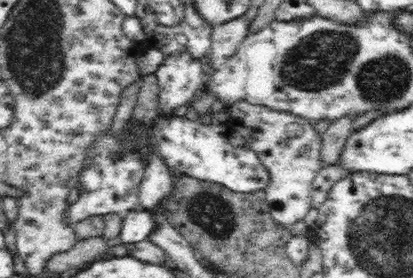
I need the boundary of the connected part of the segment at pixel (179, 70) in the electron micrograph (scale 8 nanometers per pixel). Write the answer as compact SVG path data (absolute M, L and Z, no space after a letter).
M188 53L166 55L163 65L154 73L158 78L160 118L172 118L180 106L191 103L206 83L208 74L198 59Z

